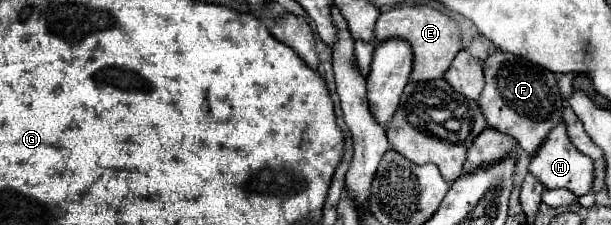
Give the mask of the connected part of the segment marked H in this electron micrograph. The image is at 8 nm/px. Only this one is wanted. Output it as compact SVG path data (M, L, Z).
M563 122L557 124L545 138L545 142L537 148L535 156L531 158L531 166L529 172L539 178L539 182L553 190L553 188L567 188L575 194L587 194L591 190L591 182L593 182L593 160L585 154L581 154L567 138Z

